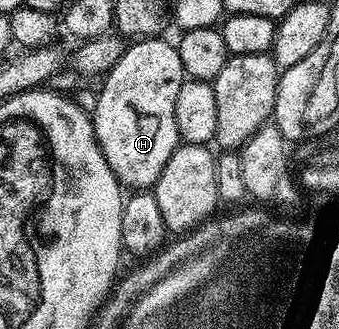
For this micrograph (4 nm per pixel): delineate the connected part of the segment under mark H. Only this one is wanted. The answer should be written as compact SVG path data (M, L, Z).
M142 38L131 43L134 45L131 48L129 45L123 51L122 57L110 67L110 71L105 73L101 81L102 89L98 92L98 101L94 104L94 112L92 108L94 137L98 140L100 150L119 184L130 190L149 189L158 180L162 167L180 144L174 117L174 99L182 85L184 73L177 47L171 41L169 44L162 39Z

